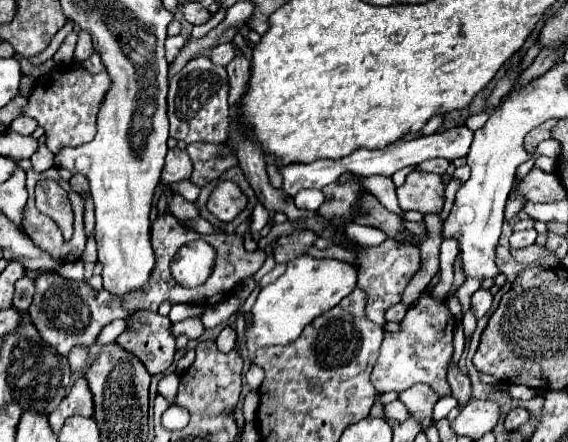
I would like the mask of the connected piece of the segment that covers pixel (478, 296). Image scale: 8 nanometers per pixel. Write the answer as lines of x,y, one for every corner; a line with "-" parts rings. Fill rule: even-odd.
477,290
471,298
471,310
475,314
475,318
483,318
487,314
487,310
491,308
493,296
489,290

